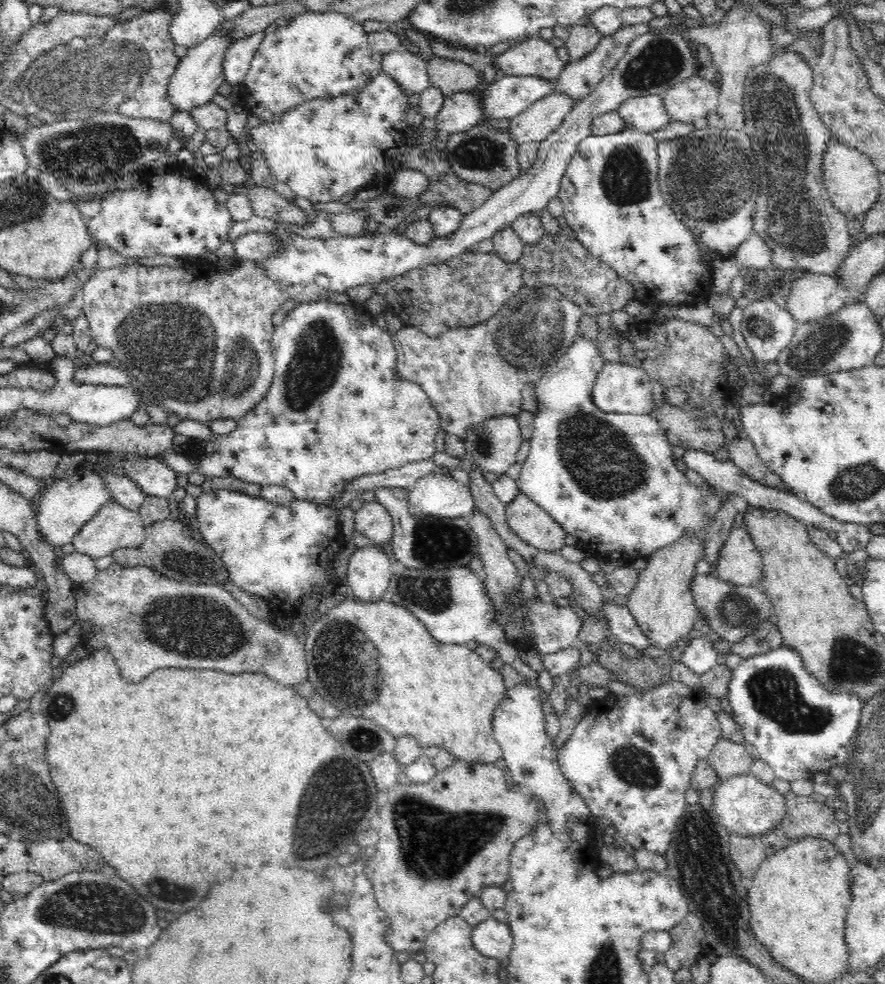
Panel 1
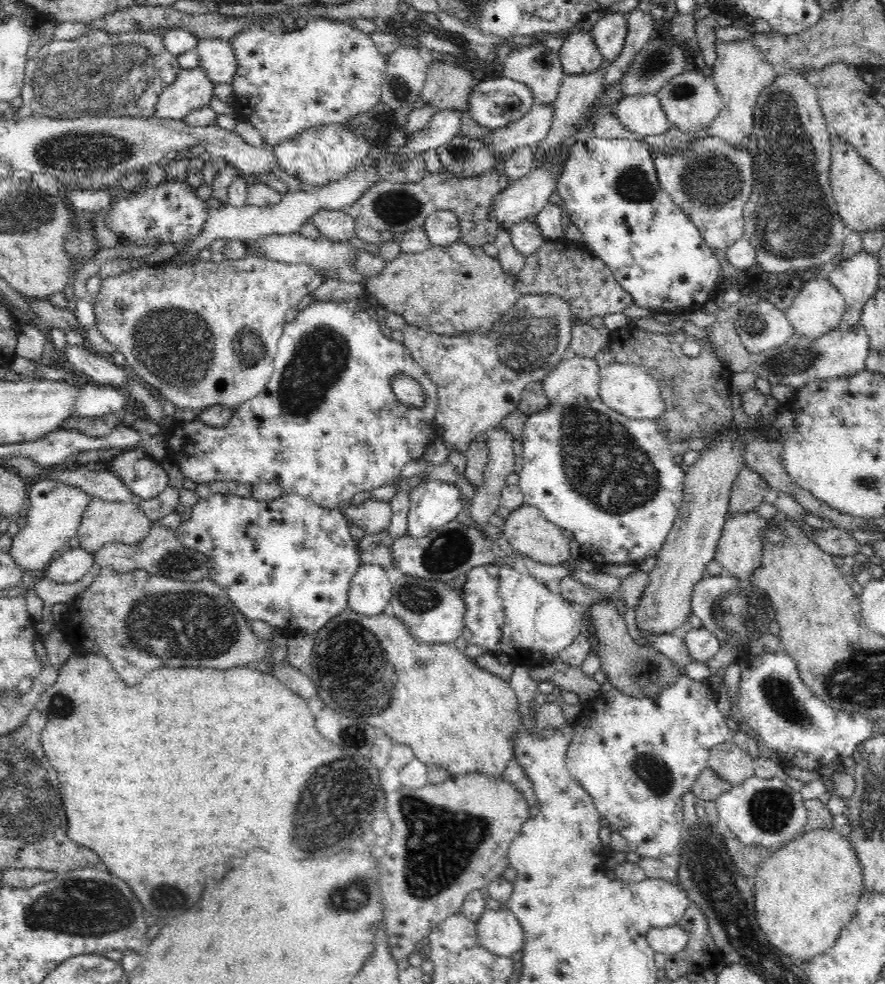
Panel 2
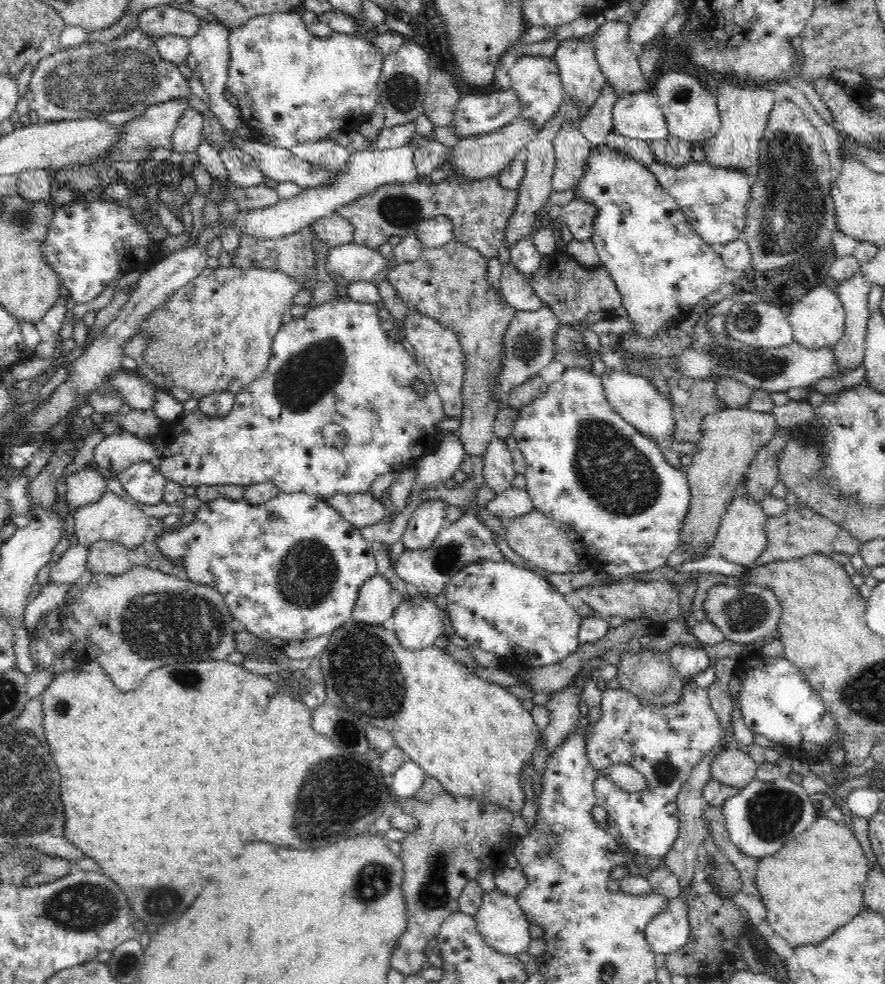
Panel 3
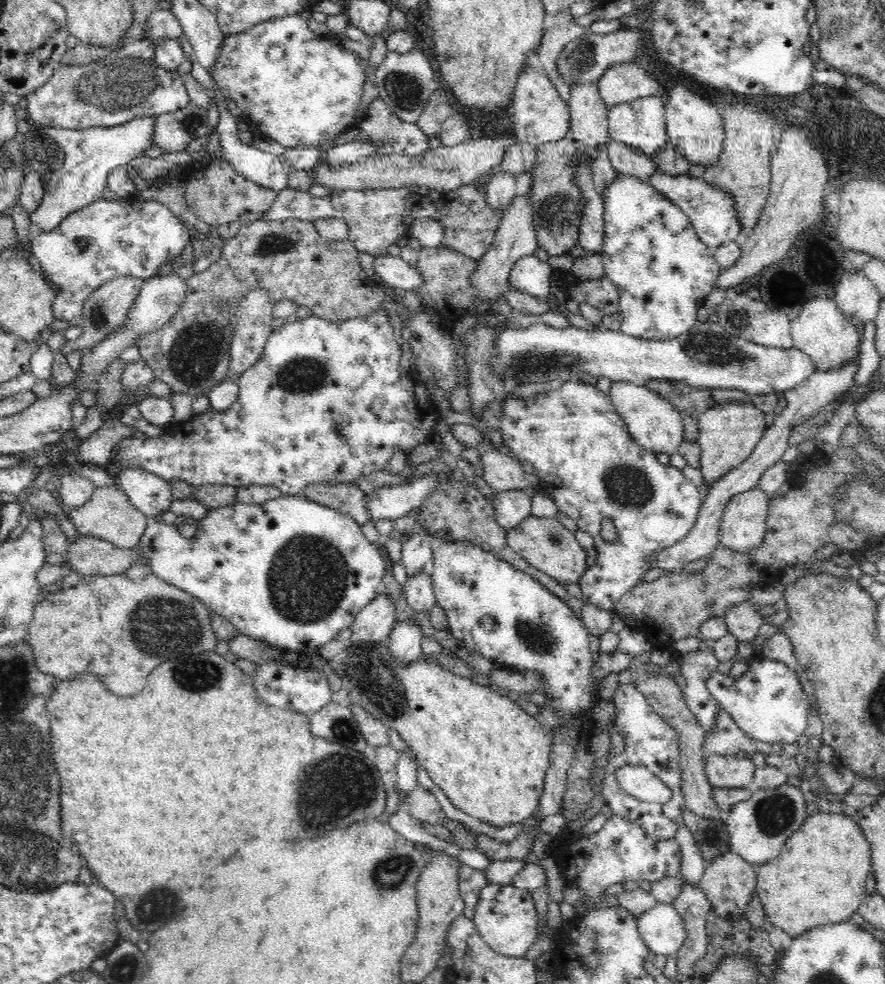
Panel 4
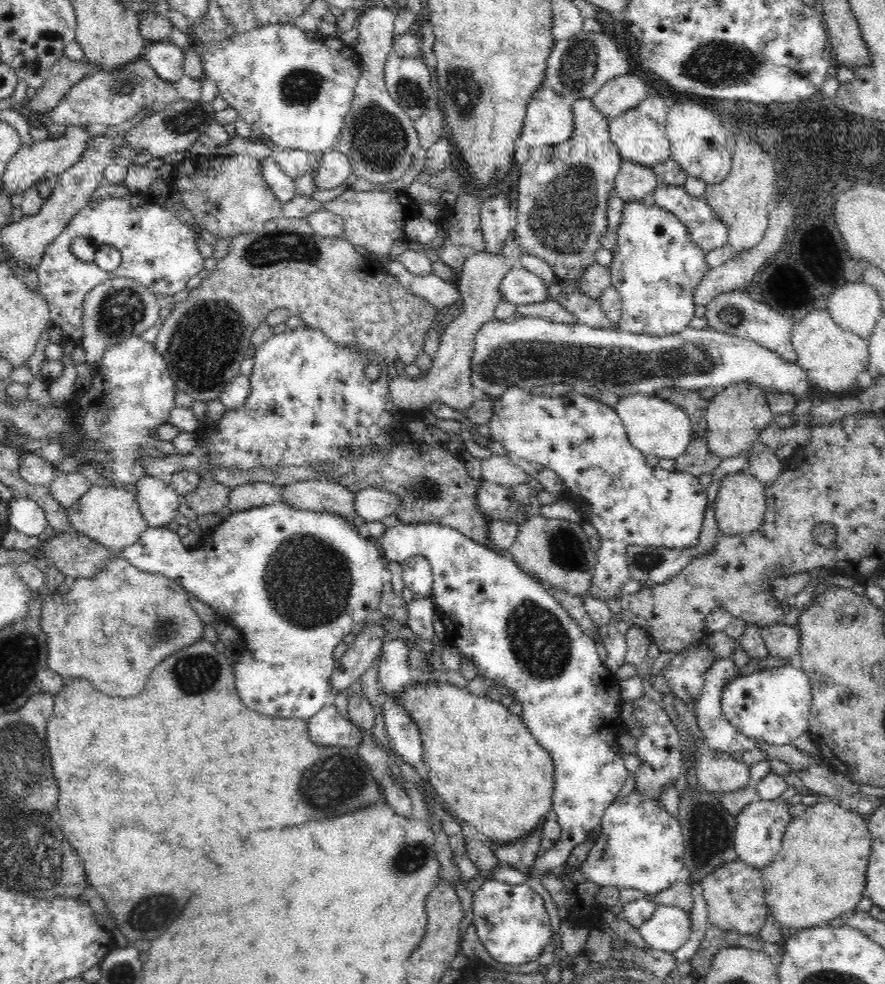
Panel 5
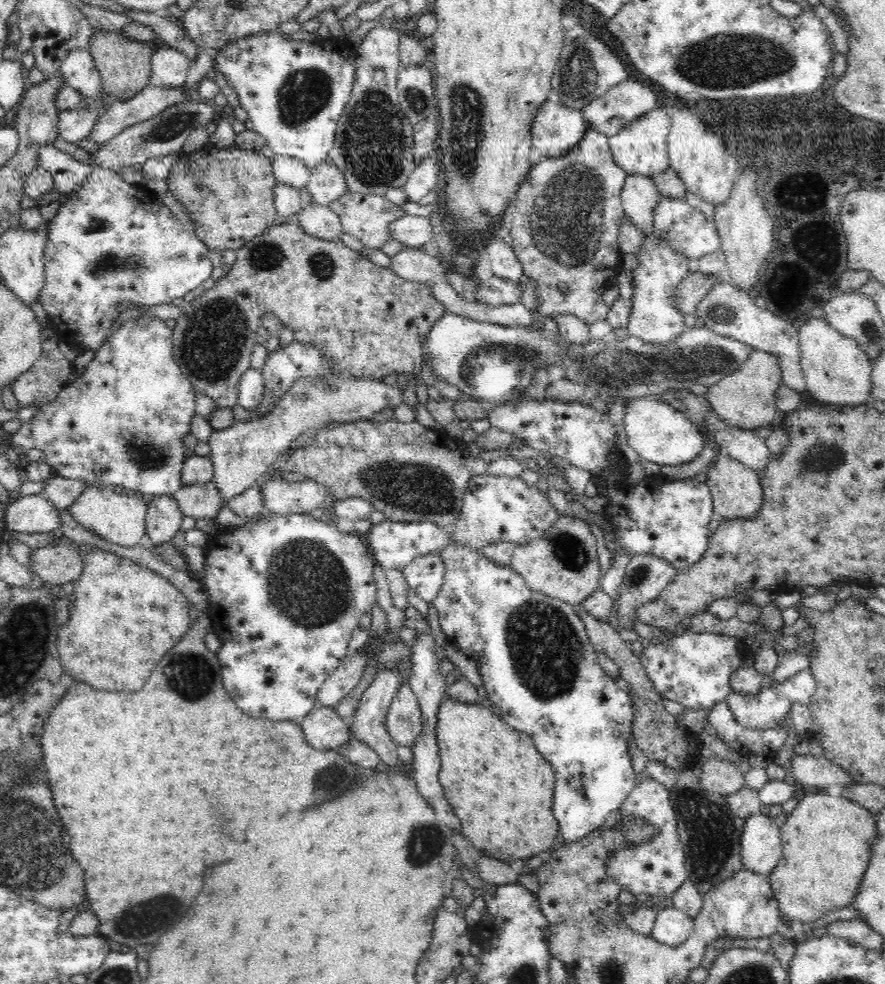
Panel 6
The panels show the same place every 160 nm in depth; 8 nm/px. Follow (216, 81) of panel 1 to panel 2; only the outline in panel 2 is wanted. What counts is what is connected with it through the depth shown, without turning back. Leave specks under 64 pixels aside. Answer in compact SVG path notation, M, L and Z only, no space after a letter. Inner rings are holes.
M200 64L195 69L180 69L177 79L159 96L154 115L161 119L183 119L193 110L209 106L215 83Z

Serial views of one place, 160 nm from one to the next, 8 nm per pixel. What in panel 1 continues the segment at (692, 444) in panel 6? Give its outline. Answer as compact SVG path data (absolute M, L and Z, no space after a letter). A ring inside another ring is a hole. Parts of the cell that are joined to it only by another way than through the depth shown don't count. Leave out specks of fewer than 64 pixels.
M605 363L597 372L593 386L593 403L604 412L648 415L654 408L653 380L638 366Z

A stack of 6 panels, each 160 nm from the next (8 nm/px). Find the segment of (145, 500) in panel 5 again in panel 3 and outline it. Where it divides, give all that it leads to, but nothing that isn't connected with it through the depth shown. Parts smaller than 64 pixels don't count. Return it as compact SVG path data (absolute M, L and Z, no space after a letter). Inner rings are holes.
M142 461L129 465L115 474L129 498L139 505L157 505L164 500L165 484L168 481L156 466Z

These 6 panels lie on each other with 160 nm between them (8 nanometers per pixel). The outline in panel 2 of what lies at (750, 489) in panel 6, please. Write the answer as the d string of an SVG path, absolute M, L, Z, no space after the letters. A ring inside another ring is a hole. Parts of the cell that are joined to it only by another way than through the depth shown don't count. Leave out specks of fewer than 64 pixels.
M756 511L727 516L715 552L715 560L723 566L725 574L740 580L750 579L755 570L760 568L763 555L762 531L769 522L770 520L764 519Z

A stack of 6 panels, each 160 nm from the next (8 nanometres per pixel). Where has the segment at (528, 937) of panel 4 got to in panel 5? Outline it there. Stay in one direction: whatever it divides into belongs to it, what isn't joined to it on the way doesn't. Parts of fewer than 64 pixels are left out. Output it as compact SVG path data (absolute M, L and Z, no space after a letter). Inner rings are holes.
M488 878L473 894L473 924L477 928L479 940L490 956L509 965L526 964L536 960L544 946L551 943L552 924L542 896L528 884L506 884Z

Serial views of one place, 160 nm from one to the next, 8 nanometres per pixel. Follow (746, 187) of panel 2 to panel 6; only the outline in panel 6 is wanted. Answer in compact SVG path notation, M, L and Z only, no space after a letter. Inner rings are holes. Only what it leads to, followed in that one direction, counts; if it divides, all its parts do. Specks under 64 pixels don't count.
M662 196L654 213L655 231L659 238L690 262L699 262L704 256L721 249L715 222L710 222L698 208L687 203L685 198Z

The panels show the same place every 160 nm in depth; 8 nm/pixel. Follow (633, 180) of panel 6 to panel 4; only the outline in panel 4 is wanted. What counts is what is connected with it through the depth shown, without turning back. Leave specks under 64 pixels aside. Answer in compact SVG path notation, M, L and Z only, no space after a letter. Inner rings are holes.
M612 140L607 147L610 162L619 176L632 176L648 183L656 172L656 163L640 148Z

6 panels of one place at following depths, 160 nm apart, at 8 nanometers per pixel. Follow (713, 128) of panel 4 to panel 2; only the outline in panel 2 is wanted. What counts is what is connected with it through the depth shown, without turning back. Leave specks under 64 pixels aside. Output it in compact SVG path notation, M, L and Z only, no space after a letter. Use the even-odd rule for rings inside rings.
M684 71L664 84L657 92L662 108L672 127L681 131L698 131L708 128L722 108L722 97L716 88L716 83L696 71Z

